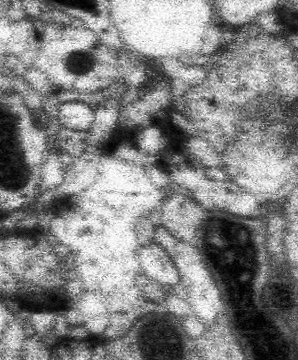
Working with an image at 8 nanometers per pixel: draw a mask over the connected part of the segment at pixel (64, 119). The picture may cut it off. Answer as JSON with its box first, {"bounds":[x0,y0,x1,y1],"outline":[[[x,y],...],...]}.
{"bounds":[57,97,94,132],"outline":[[[63,97],[57,110],[57,121],[65,128],[88,132],[94,123],[94,110],[85,98]]]}

